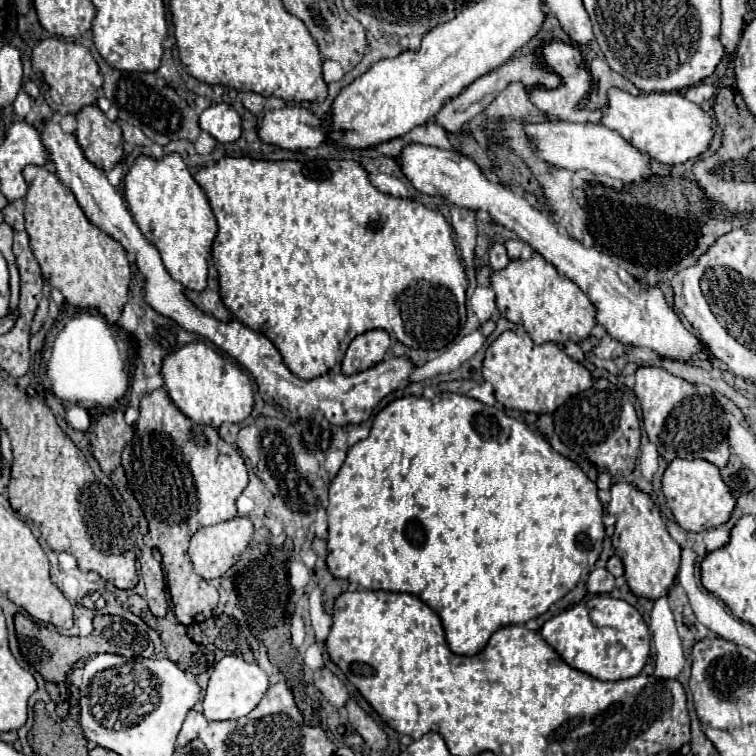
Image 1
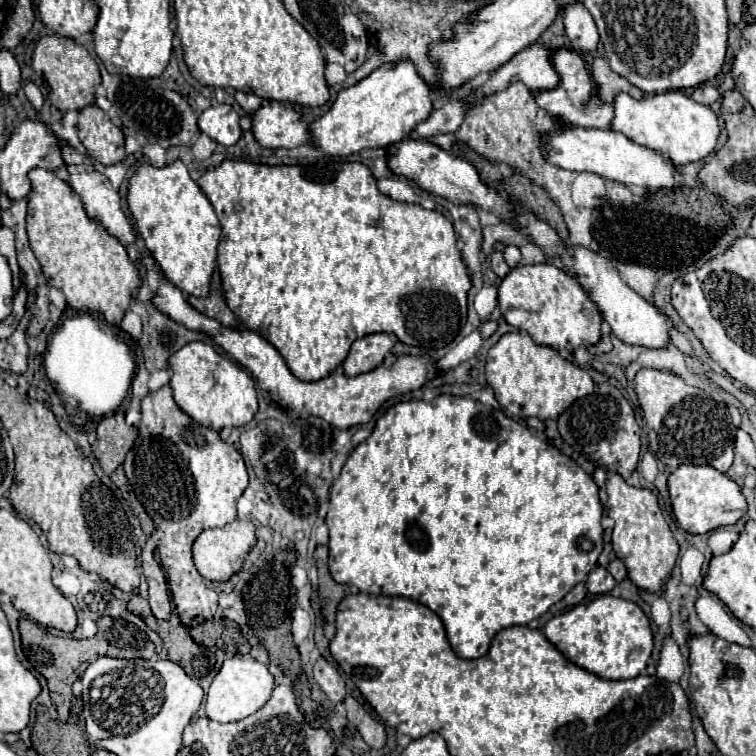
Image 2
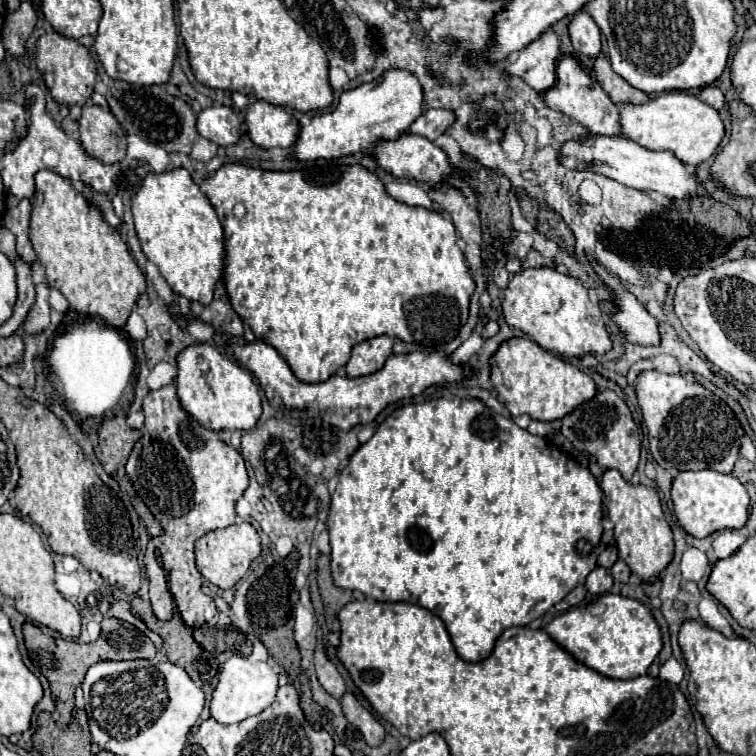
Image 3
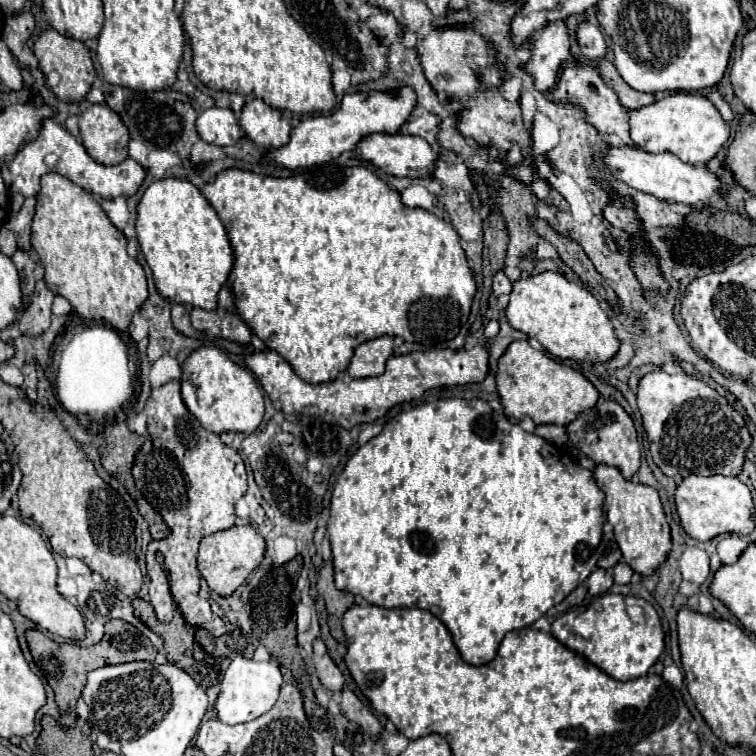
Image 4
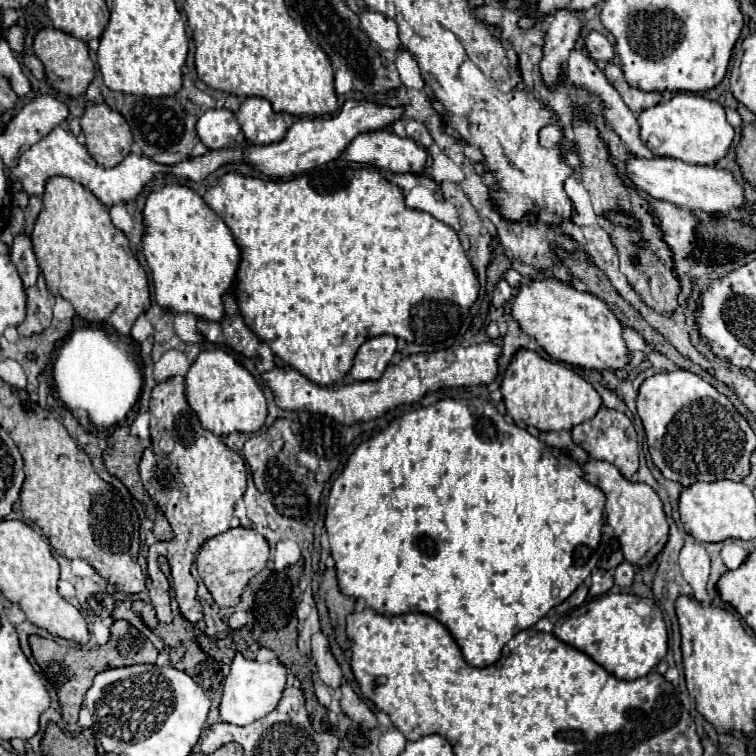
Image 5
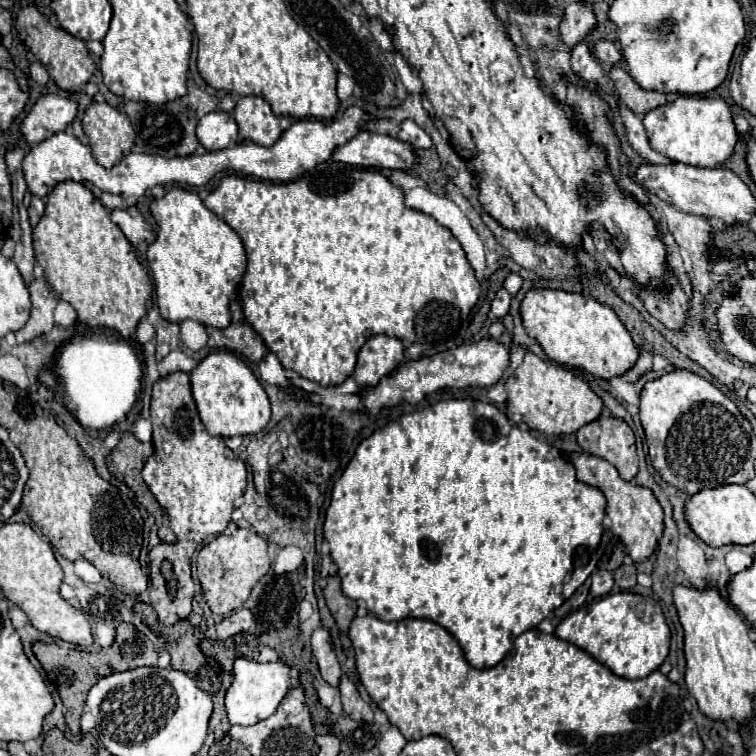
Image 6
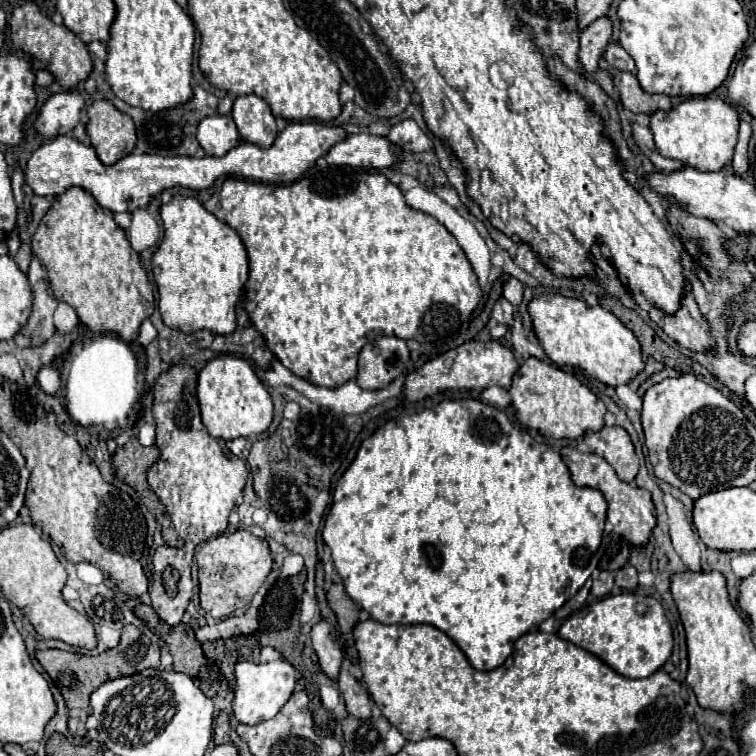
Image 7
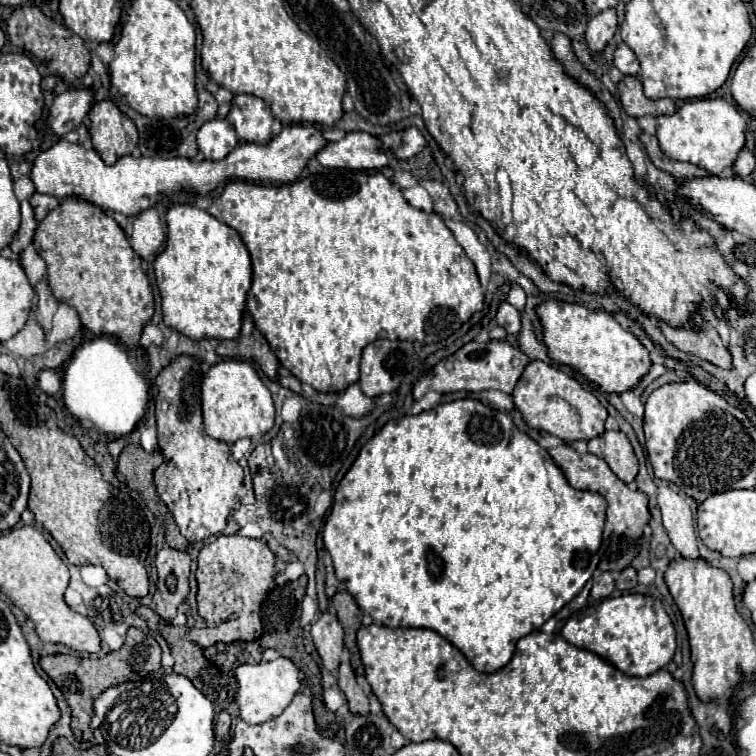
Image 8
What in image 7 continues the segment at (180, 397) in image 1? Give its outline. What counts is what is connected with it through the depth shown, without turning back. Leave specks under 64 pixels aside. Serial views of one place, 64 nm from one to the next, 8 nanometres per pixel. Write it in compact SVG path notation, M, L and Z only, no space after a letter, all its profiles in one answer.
M216 356L198 374L198 402L202 412L202 422L210 436L222 440L248 438L262 434L272 424L274 408L266 386L260 382L248 360L236 356Z

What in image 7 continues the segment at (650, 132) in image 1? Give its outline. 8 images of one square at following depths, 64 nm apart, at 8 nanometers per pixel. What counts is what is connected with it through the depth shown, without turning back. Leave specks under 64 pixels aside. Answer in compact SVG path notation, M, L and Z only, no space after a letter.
M688 98L670 112L660 110L650 116L656 150L666 158L684 160L684 164L702 172L720 172L732 162L738 142L738 126L740 116L736 108L722 98Z

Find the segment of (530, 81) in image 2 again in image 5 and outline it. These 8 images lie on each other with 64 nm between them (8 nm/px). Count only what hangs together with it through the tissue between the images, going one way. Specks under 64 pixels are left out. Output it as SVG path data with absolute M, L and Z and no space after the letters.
M568 8L558 10L554 18L548 20L544 58L540 62L540 72L546 84L552 84L556 80L558 70L562 62L568 60L568 54L574 48L576 40L580 38L582 28L584 22L580 20L580 12Z

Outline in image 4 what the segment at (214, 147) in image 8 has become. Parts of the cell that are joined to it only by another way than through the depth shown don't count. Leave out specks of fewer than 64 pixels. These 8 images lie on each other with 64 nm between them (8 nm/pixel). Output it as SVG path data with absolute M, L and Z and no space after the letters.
M208 108L196 120L198 134L204 142L214 146L232 146L236 144L244 132L230 108Z

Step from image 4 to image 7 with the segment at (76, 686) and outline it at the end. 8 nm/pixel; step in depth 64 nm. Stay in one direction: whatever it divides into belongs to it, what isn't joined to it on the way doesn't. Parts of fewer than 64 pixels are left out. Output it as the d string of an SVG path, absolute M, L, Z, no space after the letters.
M128 624L122 630L122 640L116 648L106 650L98 656L84 656L84 654L74 654L74 652L62 652L62 650L38 650L36 652L38 662L46 670L46 674L52 678L52 682L60 688L66 706L70 710L68 718L68 730L74 738L84 738L86 736L86 718L90 710L90 694L104 682L120 678L120 676L134 676L146 668L158 668L160 666L160 648L156 642L152 642L148 636L144 636L136 626Z

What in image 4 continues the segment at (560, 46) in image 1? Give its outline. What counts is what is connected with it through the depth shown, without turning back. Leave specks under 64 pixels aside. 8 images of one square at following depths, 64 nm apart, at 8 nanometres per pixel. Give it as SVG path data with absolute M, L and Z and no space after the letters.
M572 58L574 66L564 68L560 80L558 80L558 86L556 90L552 92L554 100L562 100L562 102L574 102L574 104L580 104L584 106L584 110L588 112L588 120L596 126L598 132L602 134L608 134L608 136L614 136L620 144L626 144L626 146L632 146L632 148L638 148L636 142L632 140L630 136L630 112L620 104L616 92L604 84L600 72L592 66L588 66L584 60L580 58Z

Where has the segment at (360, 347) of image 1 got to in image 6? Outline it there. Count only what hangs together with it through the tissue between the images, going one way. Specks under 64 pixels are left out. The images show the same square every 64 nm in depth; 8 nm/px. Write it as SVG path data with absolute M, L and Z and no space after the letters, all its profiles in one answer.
M374 336L360 348L352 378L360 388L372 388L384 376L396 372L400 364L404 364L402 340L394 336Z

